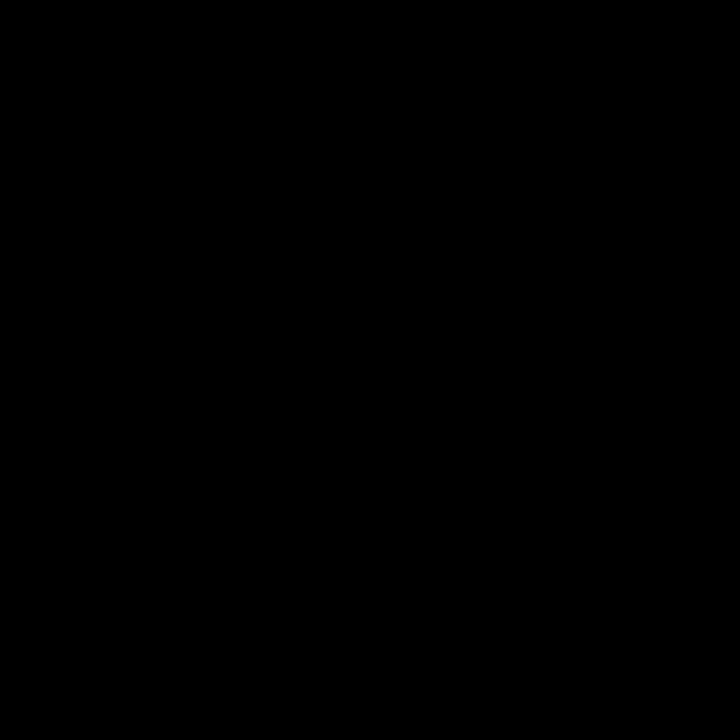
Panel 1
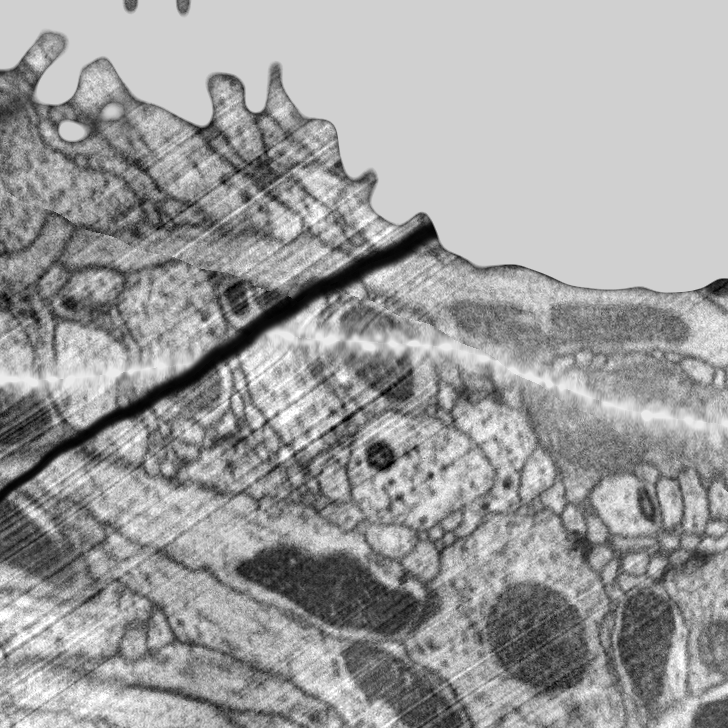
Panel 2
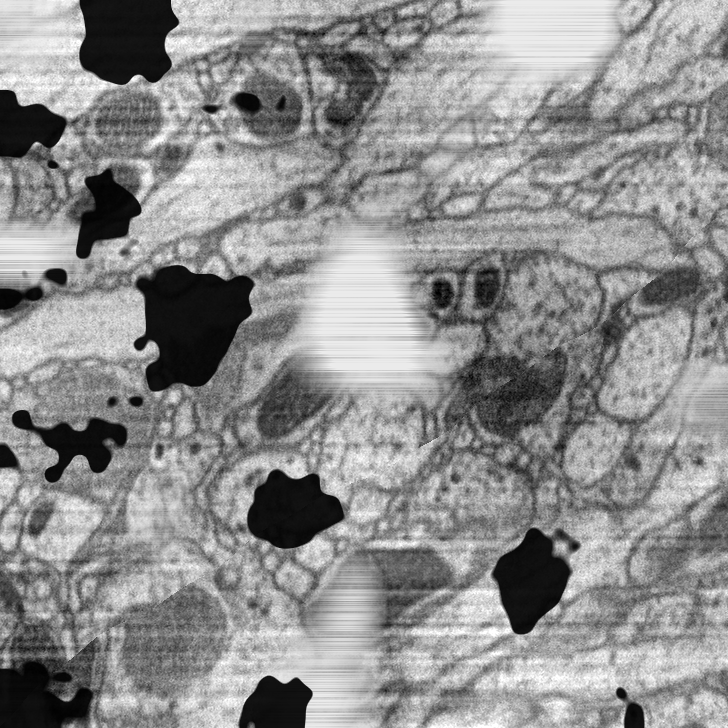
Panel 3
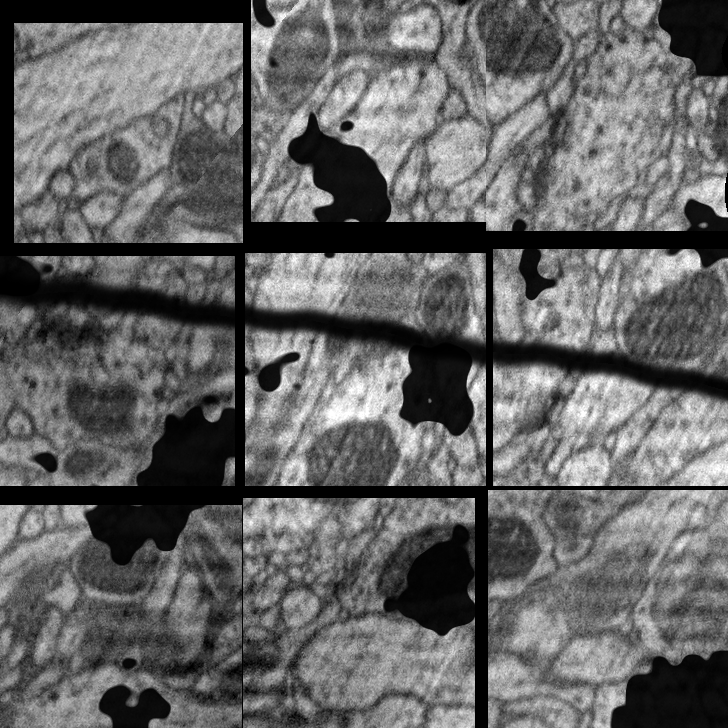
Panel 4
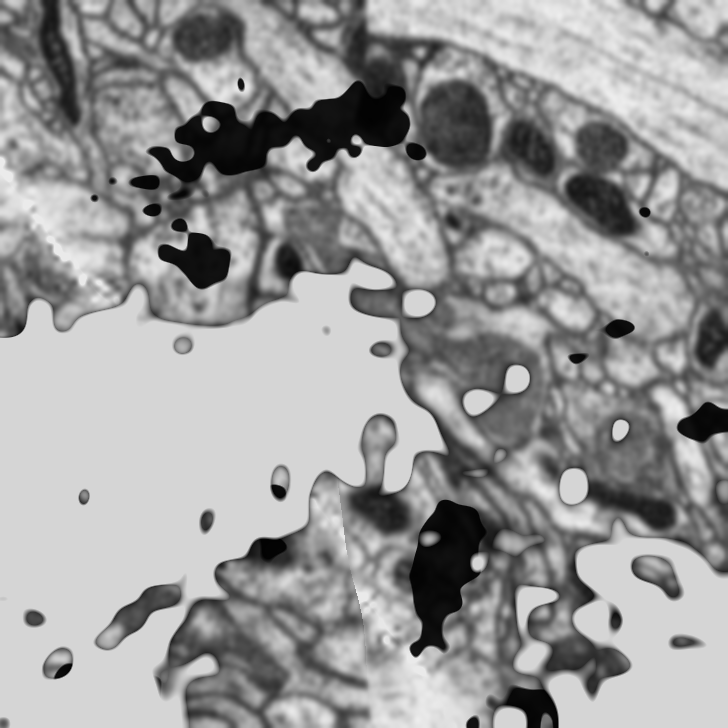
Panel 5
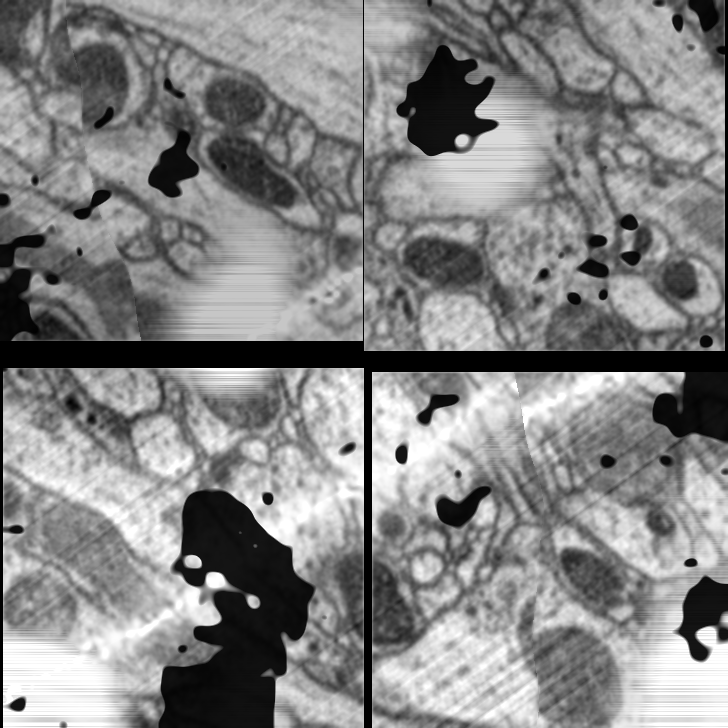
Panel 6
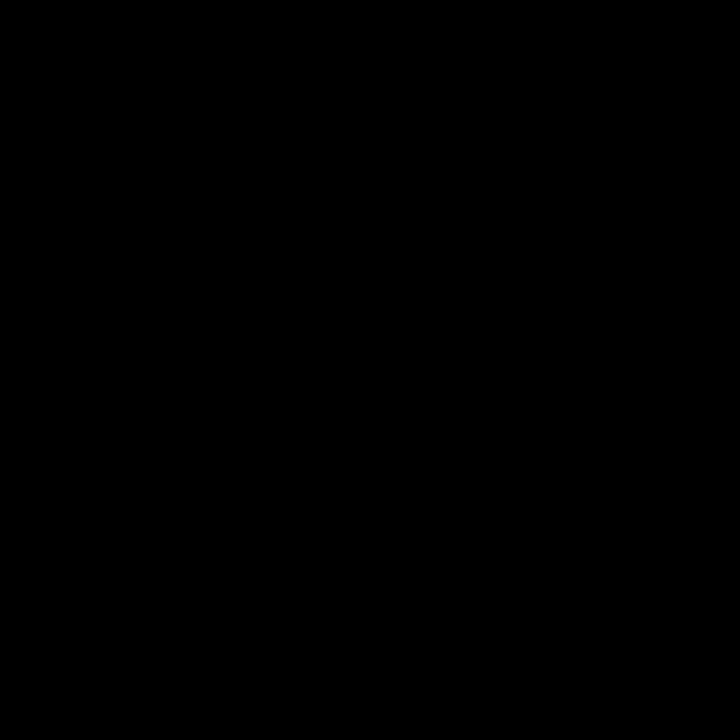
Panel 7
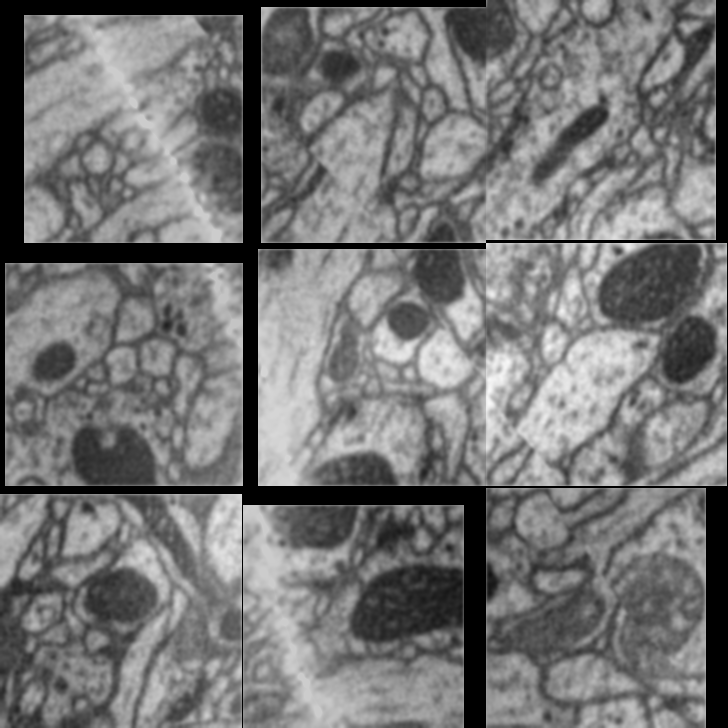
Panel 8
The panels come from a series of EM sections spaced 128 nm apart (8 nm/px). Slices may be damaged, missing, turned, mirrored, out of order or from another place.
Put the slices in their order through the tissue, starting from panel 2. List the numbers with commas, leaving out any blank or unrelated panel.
2, 3, 6, 5, 4, 8

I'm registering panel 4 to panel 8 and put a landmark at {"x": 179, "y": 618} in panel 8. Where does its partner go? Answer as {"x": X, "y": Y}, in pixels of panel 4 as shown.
{"x": 180, "y": 582}

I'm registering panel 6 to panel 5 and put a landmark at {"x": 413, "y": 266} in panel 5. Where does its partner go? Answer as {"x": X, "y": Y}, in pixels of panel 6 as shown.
{"x": 47, "y": 187}

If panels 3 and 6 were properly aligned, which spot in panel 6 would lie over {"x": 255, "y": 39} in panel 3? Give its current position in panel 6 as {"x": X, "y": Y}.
{"x": 102, "y": 17}

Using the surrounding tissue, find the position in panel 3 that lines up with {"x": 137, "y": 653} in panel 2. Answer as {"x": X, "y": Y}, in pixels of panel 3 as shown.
{"x": 575, "y": 657}

